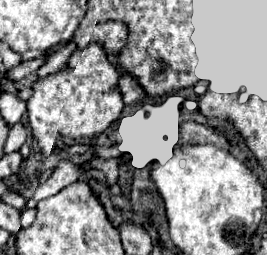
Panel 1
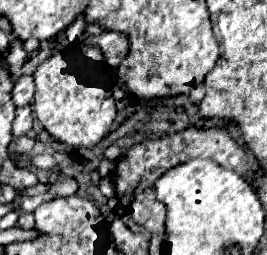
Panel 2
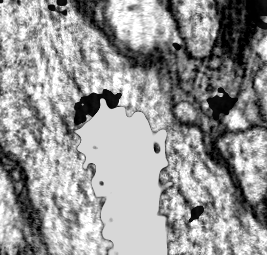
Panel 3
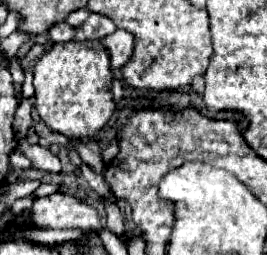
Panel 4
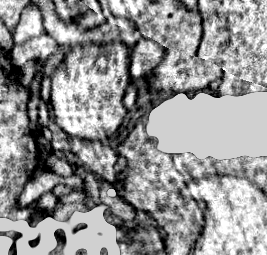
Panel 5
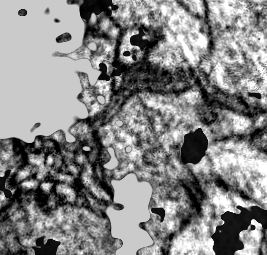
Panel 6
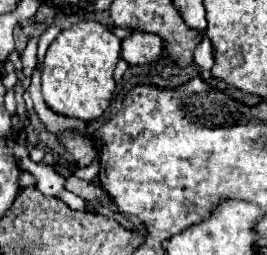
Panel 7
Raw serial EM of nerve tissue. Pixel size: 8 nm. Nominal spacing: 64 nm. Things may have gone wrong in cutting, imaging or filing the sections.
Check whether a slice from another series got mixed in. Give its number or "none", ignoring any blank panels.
3

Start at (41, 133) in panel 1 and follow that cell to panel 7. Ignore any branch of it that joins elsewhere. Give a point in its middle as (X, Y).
(78, 74)

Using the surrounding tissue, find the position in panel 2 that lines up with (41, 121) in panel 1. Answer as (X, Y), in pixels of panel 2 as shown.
(47, 109)

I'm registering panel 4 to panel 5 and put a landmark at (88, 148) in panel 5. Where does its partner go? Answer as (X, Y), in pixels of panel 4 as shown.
(75, 137)

